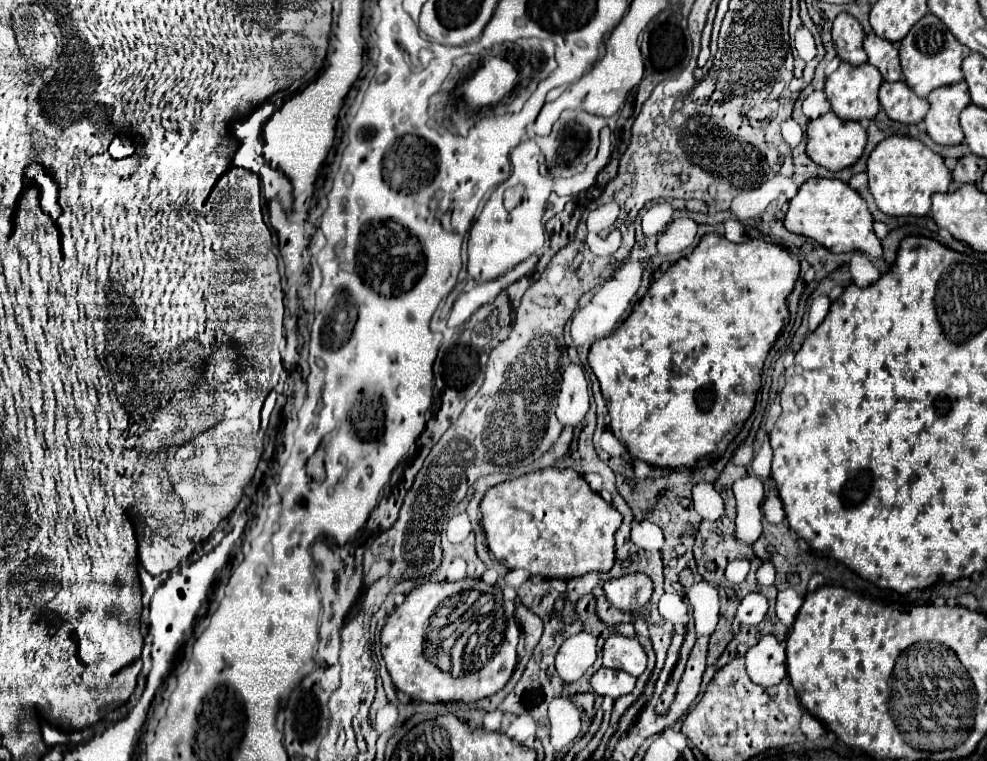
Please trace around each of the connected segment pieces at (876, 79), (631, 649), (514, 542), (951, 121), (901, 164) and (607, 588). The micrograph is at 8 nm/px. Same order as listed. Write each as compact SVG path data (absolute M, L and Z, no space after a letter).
M840 63L840 67L826 79L826 97L840 119L866 121L880 111L880 85L880 73L870 63Z
M610 635L604 641L602 665L610 669L626 671L634 677L640 677L646 669L646 653L638 639L628 639L622 635Z
M548 467L504 481L484 495L480 511L488 549L508 569L526 569L532 577L542 575L544 579L574 579L592 571L606 573L616 561L614 533L622 523L622 515L594 493L584 477L572 469Z
M964 81L954 85L944 85L928 95L930 111L924 119L926 133L938 145L958 145L964 135L958 123L960 111L970 103L970 91Z
M892 135L878 143L868 157L866 173L878 209L894 217L926 215L930 211L930 195L936 191L948 191L950 187L950 171L946 169L944 159L910 135Z
M640 573L608 579L608 583L604 583L604 593L612 607L624 613L634 613L648 605L652 597L652 579Z

